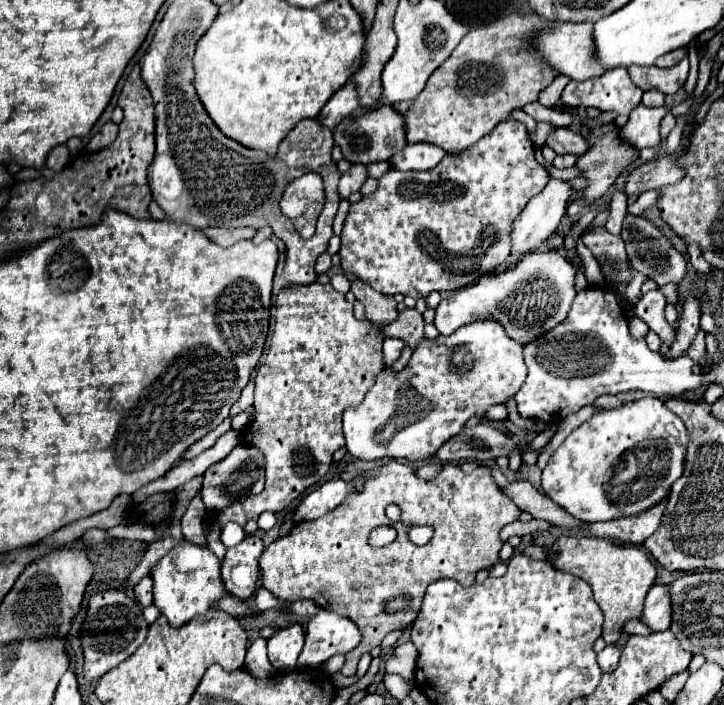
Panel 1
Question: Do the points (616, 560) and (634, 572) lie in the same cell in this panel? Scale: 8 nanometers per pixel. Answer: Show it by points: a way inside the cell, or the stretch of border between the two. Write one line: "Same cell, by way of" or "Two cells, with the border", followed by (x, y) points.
Same cell, by way of (627, 559)

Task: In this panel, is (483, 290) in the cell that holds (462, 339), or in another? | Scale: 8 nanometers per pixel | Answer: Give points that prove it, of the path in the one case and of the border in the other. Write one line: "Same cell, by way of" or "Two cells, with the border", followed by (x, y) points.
Two cells, with the border (439, 334), (451, 335), (456, 332), (456, 329), (483, 318), (497, 319), (504, 326), (505, 332), (508, 334)

